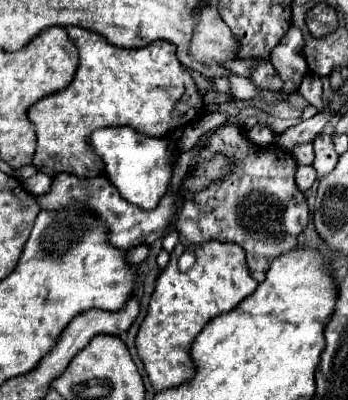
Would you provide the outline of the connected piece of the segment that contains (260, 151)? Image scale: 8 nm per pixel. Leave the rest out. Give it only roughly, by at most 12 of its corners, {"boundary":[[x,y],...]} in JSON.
{"boundary":[[229,121],[197,155],[237,171],[185,195],[185,247],[241,245],[261,283],[309,223],[285,147],[257,147]]}

